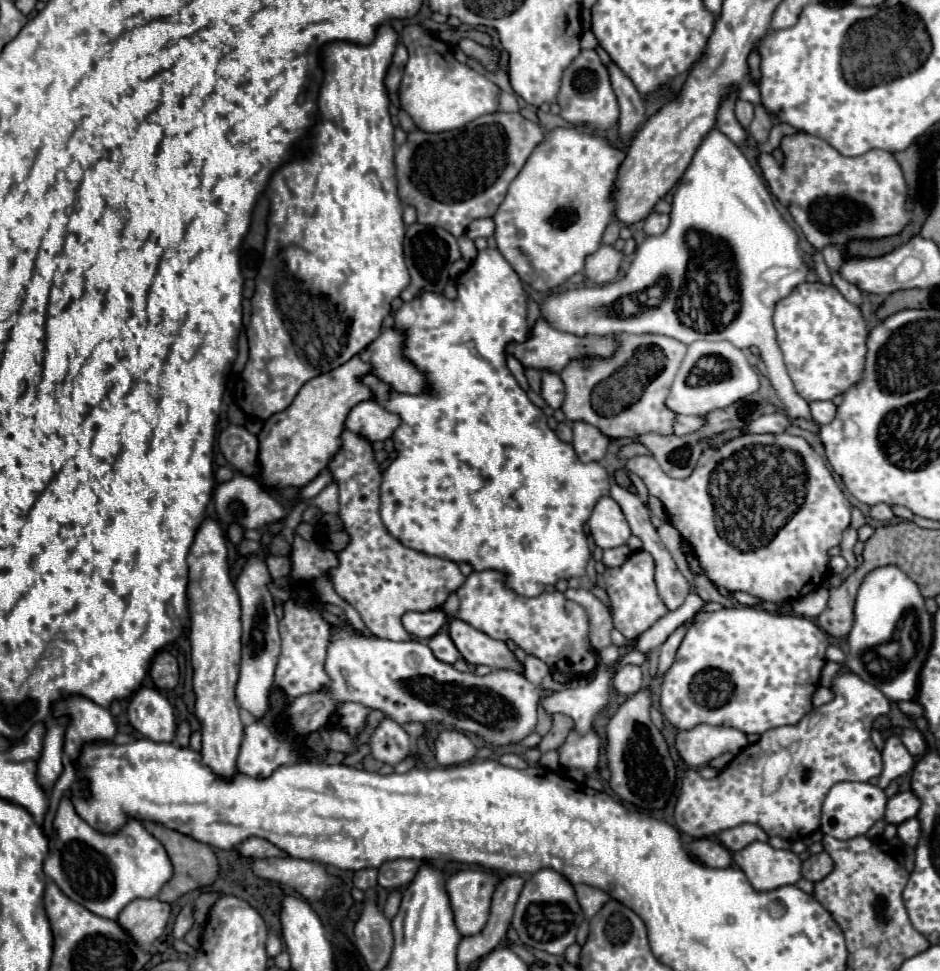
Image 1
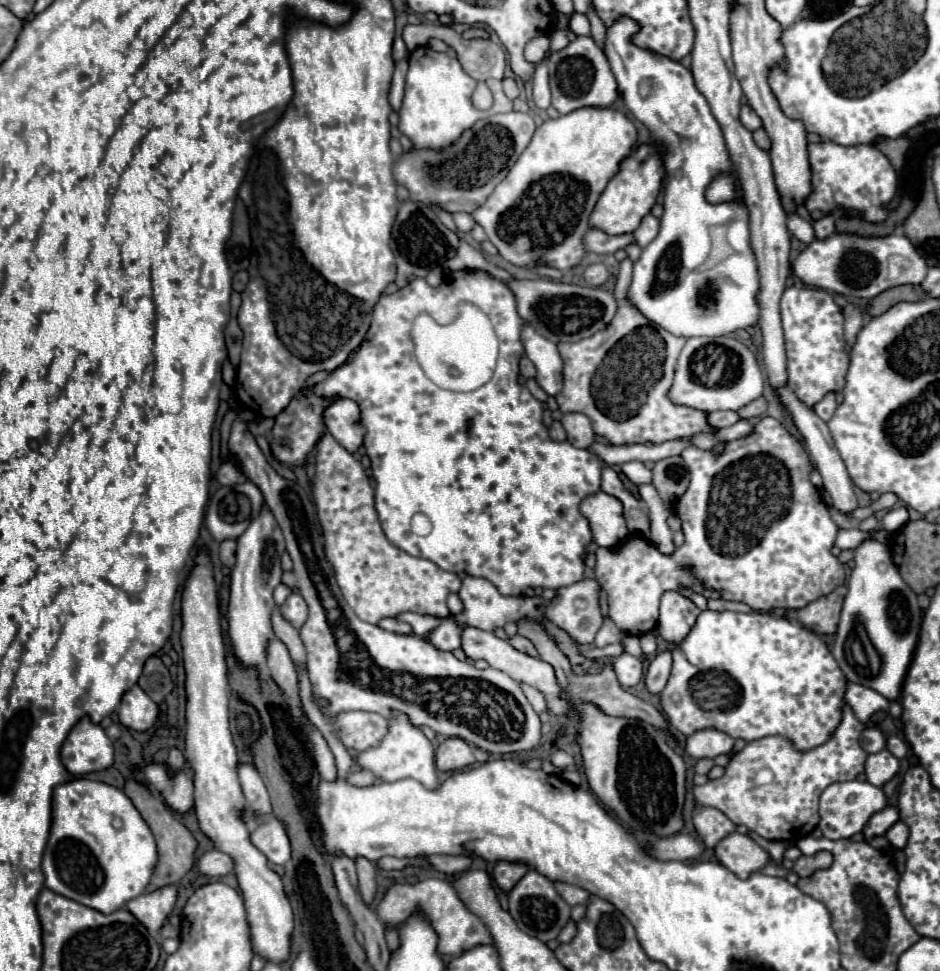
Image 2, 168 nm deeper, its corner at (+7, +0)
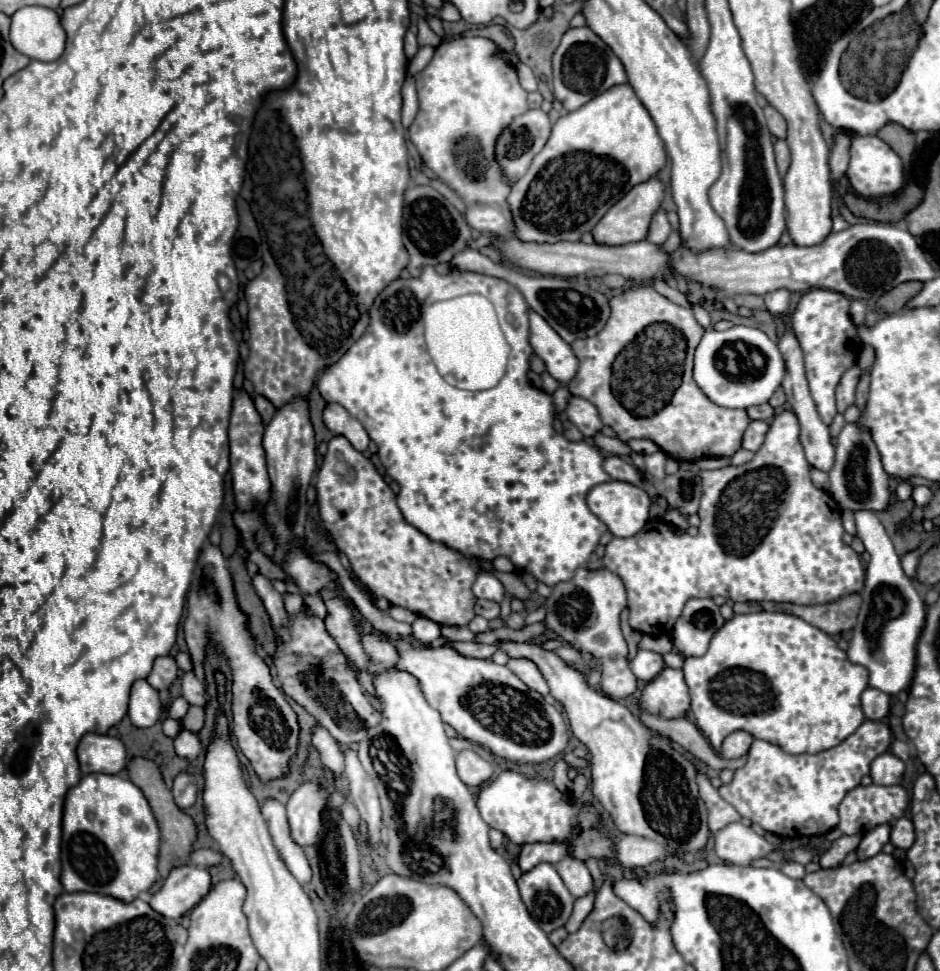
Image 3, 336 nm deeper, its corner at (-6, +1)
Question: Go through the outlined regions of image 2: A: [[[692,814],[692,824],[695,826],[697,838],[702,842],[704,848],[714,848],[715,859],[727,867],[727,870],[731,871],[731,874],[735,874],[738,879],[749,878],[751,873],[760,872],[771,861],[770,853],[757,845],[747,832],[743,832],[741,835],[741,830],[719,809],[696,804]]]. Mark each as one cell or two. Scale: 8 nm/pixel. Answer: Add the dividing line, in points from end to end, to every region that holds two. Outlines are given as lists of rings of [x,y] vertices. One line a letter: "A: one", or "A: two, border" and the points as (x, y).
A: two, border (737, 829), (724, 835), (714, 847)

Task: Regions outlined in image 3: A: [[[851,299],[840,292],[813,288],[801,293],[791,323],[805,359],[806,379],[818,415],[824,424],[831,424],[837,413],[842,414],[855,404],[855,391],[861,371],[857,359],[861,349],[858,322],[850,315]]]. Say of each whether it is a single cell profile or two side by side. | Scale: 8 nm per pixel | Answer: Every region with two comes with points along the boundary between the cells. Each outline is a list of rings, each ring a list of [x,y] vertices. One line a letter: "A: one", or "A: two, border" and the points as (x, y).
A: two, border (856, 365), (850, 367), (841, 376), (835, 388), (834, 401), (837, 412)

